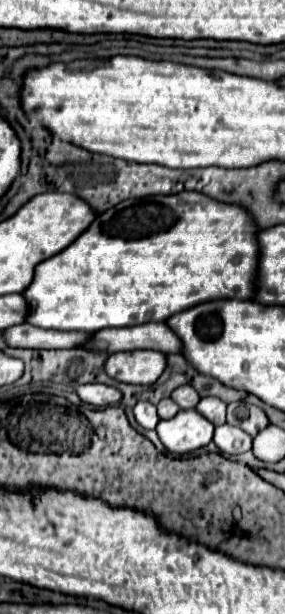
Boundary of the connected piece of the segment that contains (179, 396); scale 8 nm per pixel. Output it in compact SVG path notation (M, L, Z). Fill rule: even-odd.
M180 386L172 392L172 400L182 408L182 410L188 410L188 408L196 408L200 396L198 392L192 388L192 386Z

